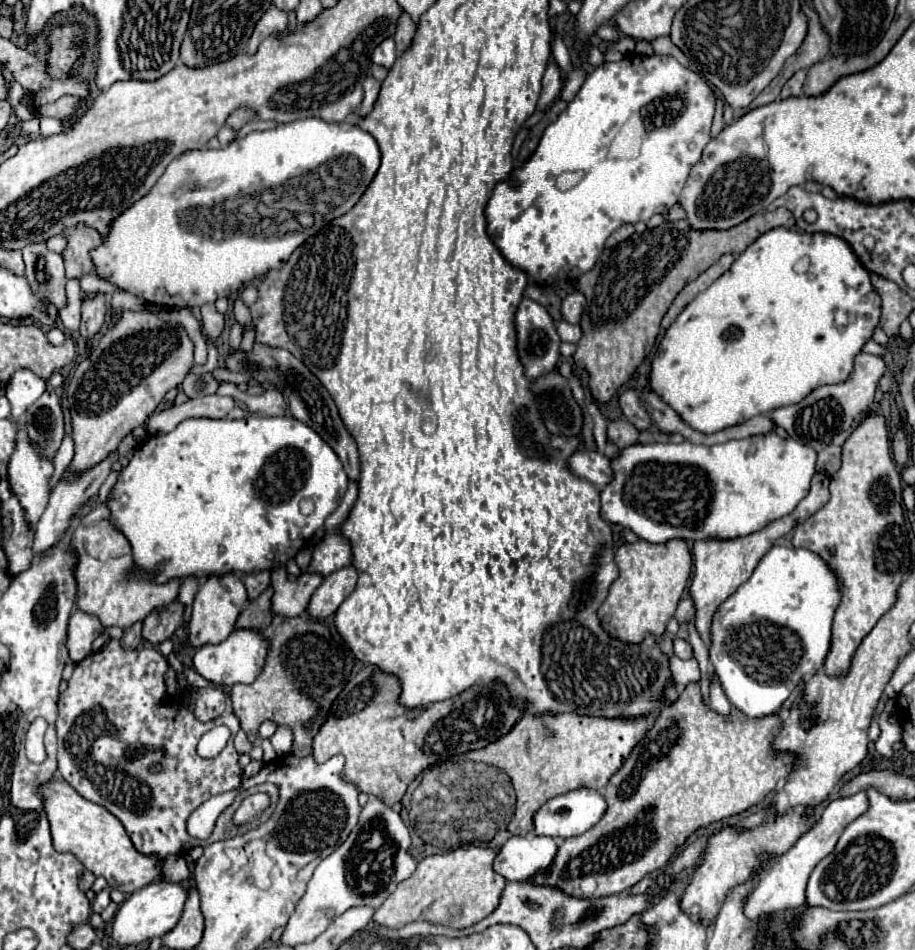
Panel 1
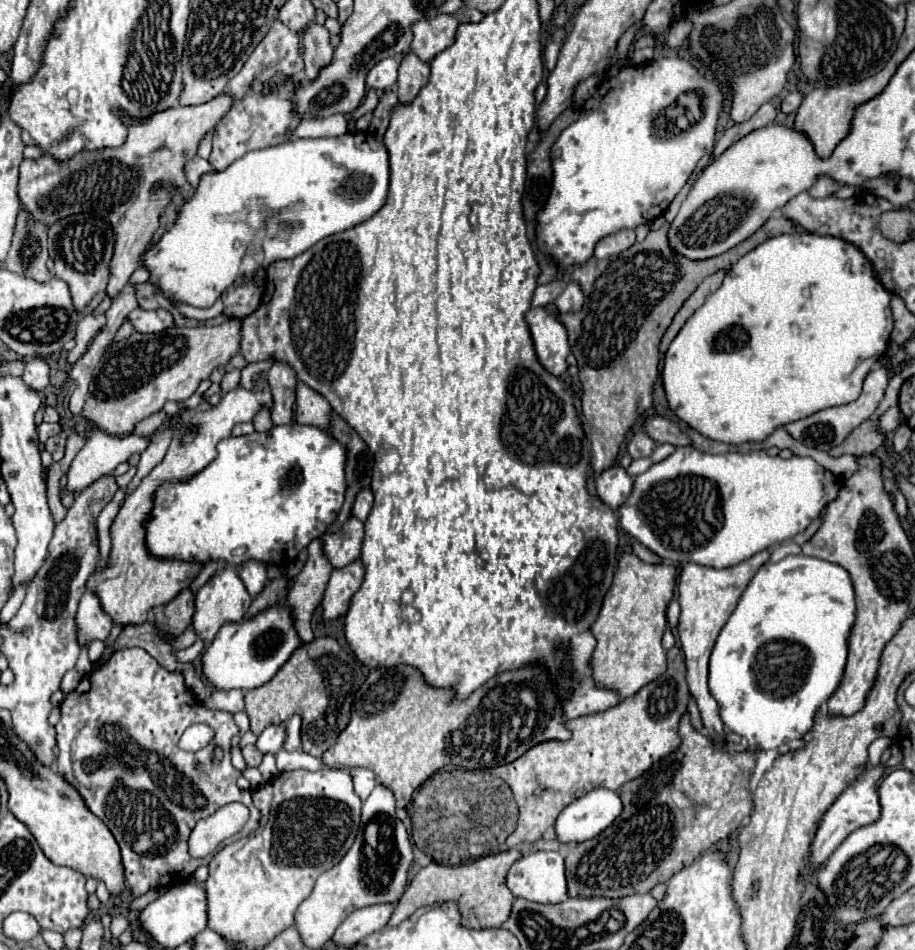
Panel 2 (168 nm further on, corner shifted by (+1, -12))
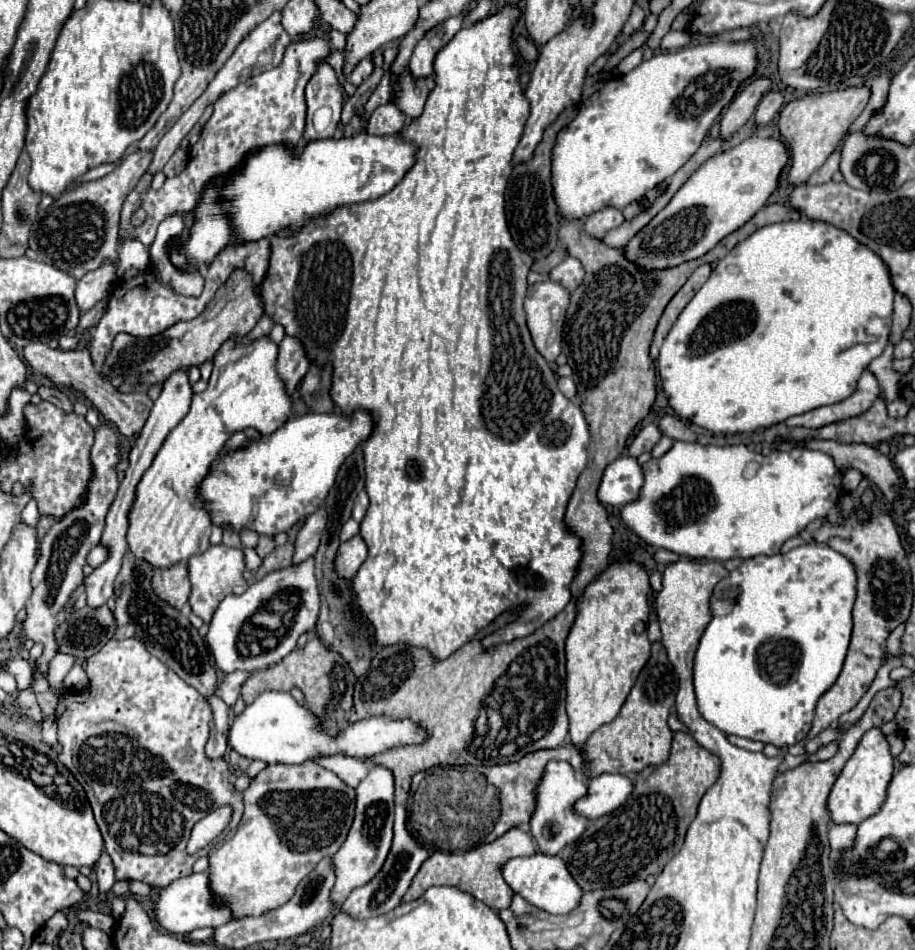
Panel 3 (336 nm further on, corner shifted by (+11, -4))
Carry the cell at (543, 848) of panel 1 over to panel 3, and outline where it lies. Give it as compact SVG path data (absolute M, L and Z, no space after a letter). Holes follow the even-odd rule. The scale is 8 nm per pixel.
M538 850L536 854L526 856L526 858L510 858L504 864L502 876L516 894L520 894L530 904L534 904L550 914L568 914L570 910L574 910L574 906L578 906L578 898L582 896L580 886L574 882L574 878L570 878L570 872L566 870L562 858L558 854L548 856Z

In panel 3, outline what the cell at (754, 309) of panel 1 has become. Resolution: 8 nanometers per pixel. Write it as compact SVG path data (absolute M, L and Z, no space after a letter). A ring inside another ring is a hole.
M794 220L794 222L780 222L780 224L764 226L756 230L752 236L748 236L744 242L734 246L734 250L730 250L730 254L726 254L716 264L708 282L694 294L694 298L688 302L688 306L682 310L676 324L668 332L660 348L660 358L658 358L658 372L662 378L664 394L670 406L674 408L674 412L682 420L702 426L714 434L756 432L758 428L770 428L778 422L784 422L786 418L794 414L804 414L806 410L846 400L854 392L854 386L862 370L870 364L872 358L882 354L888 342L892 298L894 298L894 288L892 288L886 264L880 260L878 254L874 254L864 244L860 244L848 232L832 224L814 222L814 220Z

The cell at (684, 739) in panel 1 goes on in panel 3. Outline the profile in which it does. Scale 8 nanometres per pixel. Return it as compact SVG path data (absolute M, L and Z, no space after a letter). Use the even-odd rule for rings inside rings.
M676 732L670 758L660 766L638 772L628 800L614 812L588 822L584 834L562 850L562 860L576 884L588 892L660 874L662 866L680 850L684 834L696 818L698 802L718 774L720 758L698 746L688 732Z

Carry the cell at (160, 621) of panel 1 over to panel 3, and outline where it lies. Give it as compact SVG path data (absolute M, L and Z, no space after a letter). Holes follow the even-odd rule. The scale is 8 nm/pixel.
M180 562L178 566L156 570L152 578L152 590L158 598L168 602L170 606L182 610L182 606L188 602L190 596L190 580L186 564Z

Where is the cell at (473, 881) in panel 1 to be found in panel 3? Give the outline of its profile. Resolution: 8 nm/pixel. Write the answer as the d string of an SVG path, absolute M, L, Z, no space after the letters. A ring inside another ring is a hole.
M512 828L508 830L504 836L500 836L498 840L478 846L474 850L468 850L466 854L446 854L446 852L432 852L428 856L428 860L420 866L418 874L414 876L408 892L404 894L402 902L410 902L416 900L418 896L422 896L430 886L458 886L464 892L470 892L476 900L484 902L488 908L500 912L506 906L510 906L512 900L512 890L510 886L504 882L502 878L502 866L514 858L514 856L530 856L536 852L536 844L532 840L530 834L526 834L520 828Z

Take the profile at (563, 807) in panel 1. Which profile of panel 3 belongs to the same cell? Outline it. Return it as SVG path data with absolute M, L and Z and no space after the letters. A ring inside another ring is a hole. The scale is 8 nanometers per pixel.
M600 774L590 778L588 792L574 804L574 812L588 820L596 820L616 810L632 790L632 780L622 774Z

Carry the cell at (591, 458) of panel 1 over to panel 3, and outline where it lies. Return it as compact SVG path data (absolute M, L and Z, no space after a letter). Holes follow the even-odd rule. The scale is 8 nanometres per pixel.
M620 456L614 462L610 462L608 468L604 470L598 488L598 500L606 506L624 506L626 502L638 498L638 490L642 488L642 482L644 482L644 474L636 458Z

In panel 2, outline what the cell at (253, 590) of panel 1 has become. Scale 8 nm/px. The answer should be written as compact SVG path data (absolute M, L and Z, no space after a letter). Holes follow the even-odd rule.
M256 560L244 562L242 568L240 568L240 578L242 578L248 594L256 596L268 582L268 578L266 578L266 564L264 562L256 562Z

